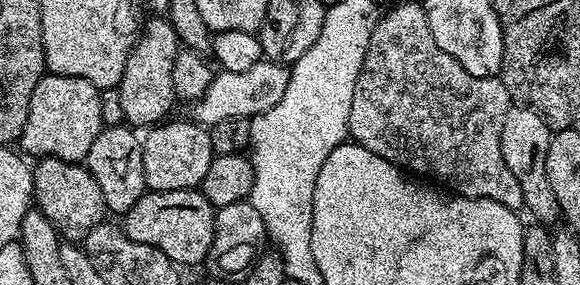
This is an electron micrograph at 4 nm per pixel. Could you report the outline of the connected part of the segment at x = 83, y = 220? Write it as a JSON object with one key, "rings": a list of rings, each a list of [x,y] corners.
{"rings":[[[41,158],[32,166],[32,196],[35,209],[40,210],[54,224],[65,243],[79,243],[106,218],[102,188],[87,165],[57,158]]]}

